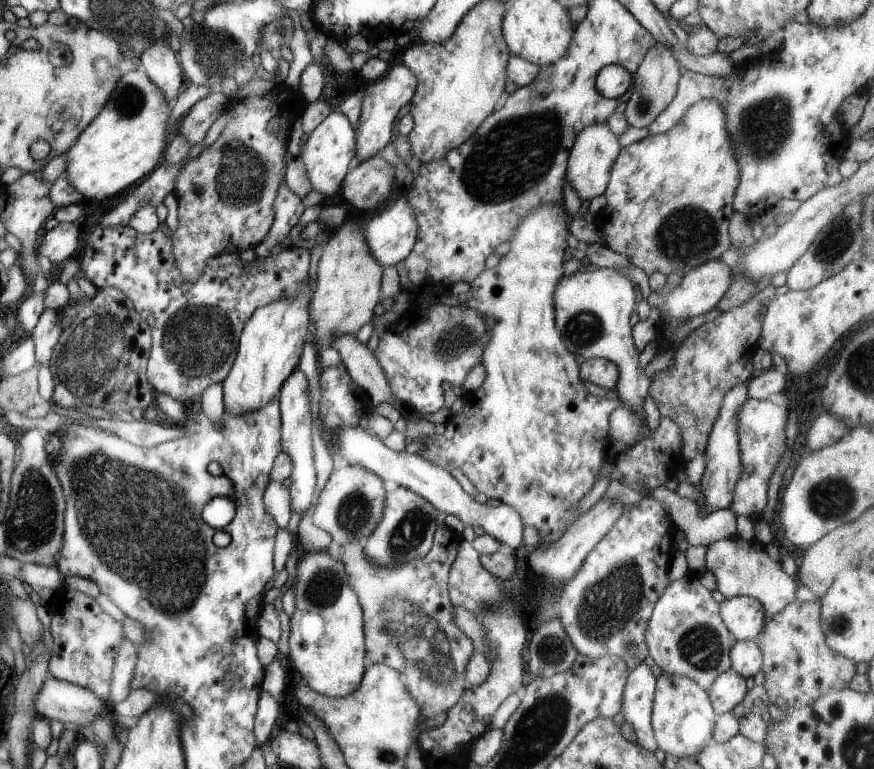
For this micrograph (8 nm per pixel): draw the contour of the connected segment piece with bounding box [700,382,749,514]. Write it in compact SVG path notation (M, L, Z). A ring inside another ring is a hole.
M748 382L732 387L725 393L717 421L709 434L707 449L705 450L706 466L701 478L700 486L707 502L707 512L718 509L728 509L733 502L733 493L737 482L743 474L743 464L739 451L739 436L737 433L737 414L748 396Z

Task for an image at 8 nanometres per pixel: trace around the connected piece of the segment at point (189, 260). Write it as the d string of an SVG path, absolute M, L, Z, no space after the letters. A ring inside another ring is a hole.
M276 85L263 97L250 97L232 103L226 113L231 113L228 125L218 139L206 147L196 158L190 159L178 173L174 193L179 203L179 226L172 230L174 264L180 269L187 283L193 283L212 256L238 253L250 254L268 234L275 219L273 202L286 172L286 140L293 122L302 117L306 102L298 88ZM273 116L281 118L281 130L270 133L267 129Z

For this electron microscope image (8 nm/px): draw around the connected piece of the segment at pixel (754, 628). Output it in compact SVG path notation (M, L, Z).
M738 595L721 603L720 614L737 641L755 641L766 623L762 603L748 595Z

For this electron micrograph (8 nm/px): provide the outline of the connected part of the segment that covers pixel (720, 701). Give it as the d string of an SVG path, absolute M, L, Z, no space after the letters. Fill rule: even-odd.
M730 670L719 674L707 691L718 715L728 713L746 696L746 679Z

